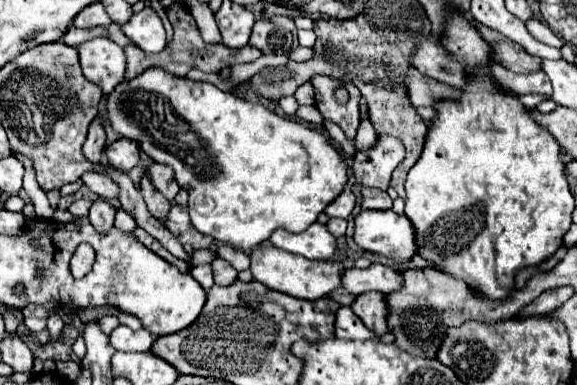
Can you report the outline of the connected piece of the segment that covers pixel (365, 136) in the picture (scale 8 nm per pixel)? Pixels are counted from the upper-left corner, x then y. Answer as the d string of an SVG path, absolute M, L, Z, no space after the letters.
M365 118L365 120L361 120L359 132L357 132L357 136L355 136L353 142L355 142L355 148L357 148L357 150L367 150L367 148L375 146L377 138L379 138L379 134L377 134L375 128L371 126L369 118Z

